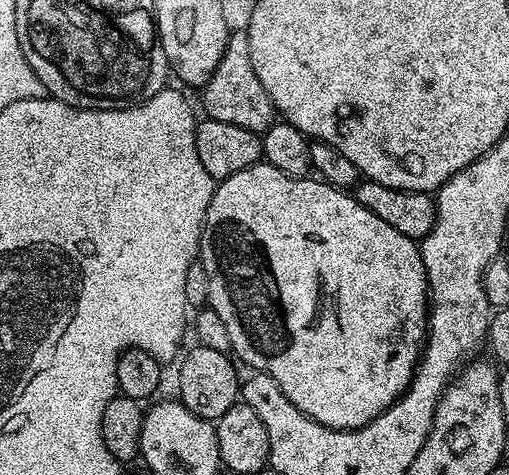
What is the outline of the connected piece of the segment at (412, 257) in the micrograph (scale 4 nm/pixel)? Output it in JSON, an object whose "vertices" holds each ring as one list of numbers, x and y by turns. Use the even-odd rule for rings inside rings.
{"vertices":[[264,160,251,168,243,168,243,172,235,172,235,176,222,178,216,183,201,229,199,260,203,264,203,272,207,272,208,305,227,327,232,353,253,366,249,368,254,371,271,376,287,400,291,400,291,404,295,404,295,408,311,420,332,430,358,430,375,420,375,416,393,405,409,389,429,333,429,281,421,248,414,239,403,236,403,232,379,220,375,212,367,212,367,208,363,208,352,193,338,190,336,186,313,176,292,178]]}

